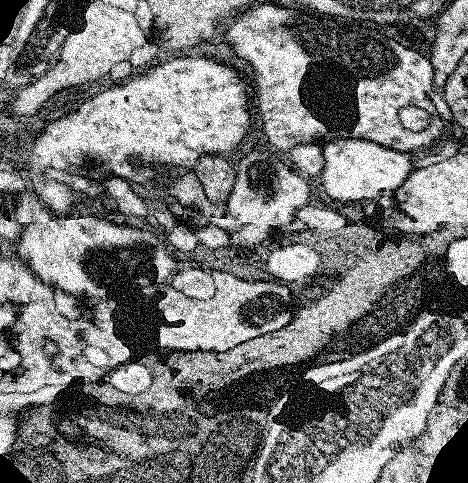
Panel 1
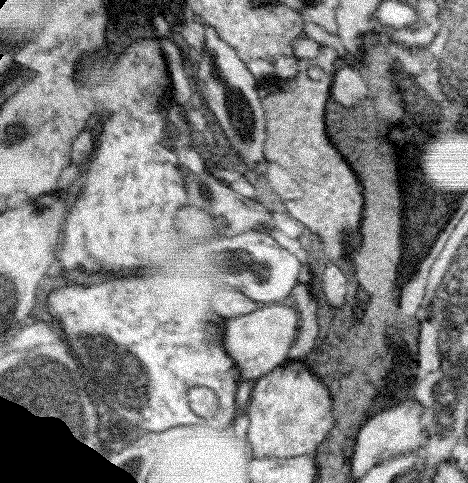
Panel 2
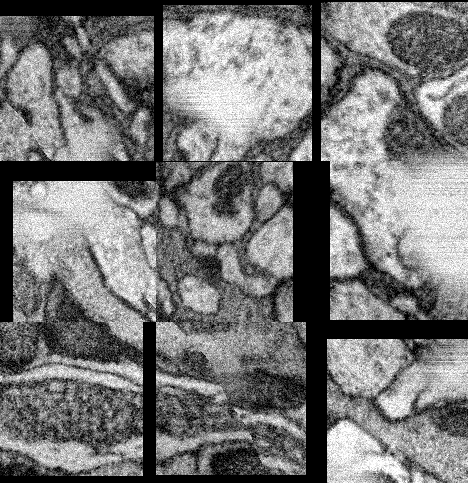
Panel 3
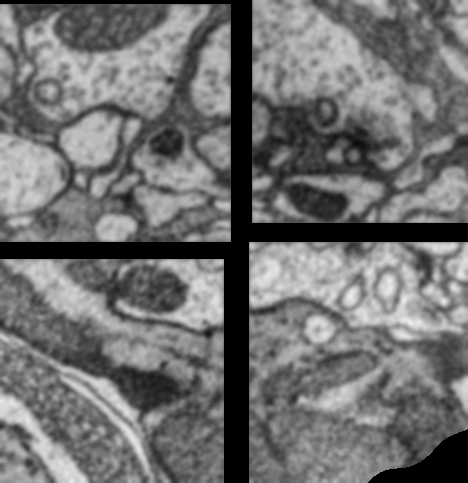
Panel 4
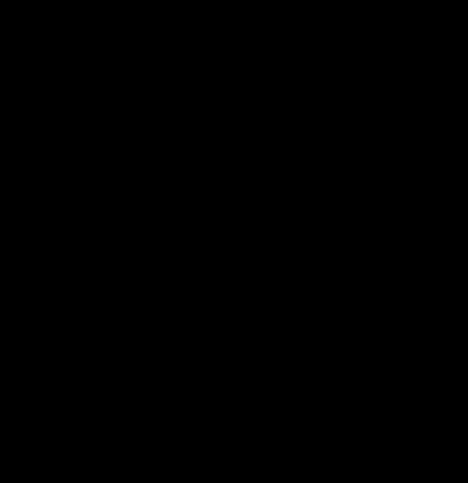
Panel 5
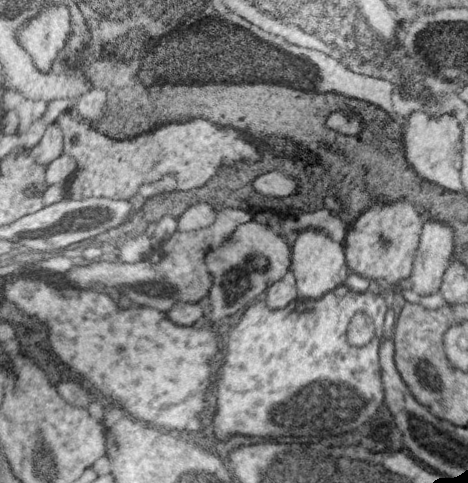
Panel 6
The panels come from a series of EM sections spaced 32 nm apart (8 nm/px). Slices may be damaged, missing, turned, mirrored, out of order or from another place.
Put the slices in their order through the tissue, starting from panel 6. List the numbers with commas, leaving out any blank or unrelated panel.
6, 2, 3, 1, 4

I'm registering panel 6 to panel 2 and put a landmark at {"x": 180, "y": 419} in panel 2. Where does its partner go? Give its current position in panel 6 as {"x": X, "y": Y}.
{"x": 374, "y": 361}

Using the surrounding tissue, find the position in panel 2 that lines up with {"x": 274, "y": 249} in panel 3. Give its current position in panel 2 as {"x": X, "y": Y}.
{"x": 268, "y": 333}

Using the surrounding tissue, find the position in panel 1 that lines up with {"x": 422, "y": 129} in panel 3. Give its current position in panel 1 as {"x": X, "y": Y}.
{"x": 332, "y": 27}

